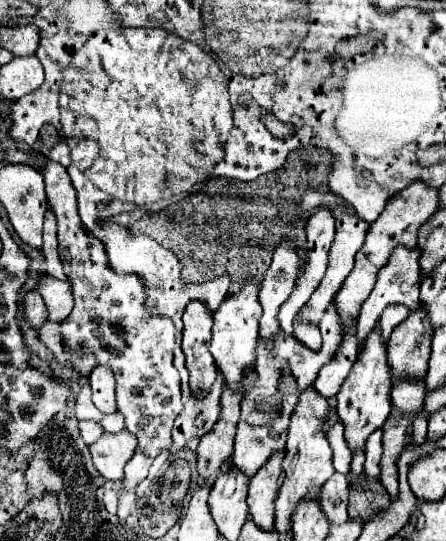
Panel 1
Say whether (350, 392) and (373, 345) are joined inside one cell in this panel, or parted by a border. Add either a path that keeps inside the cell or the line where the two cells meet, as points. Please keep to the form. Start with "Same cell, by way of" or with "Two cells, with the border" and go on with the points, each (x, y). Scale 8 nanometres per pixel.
Same cell, by way of (361, 389)

